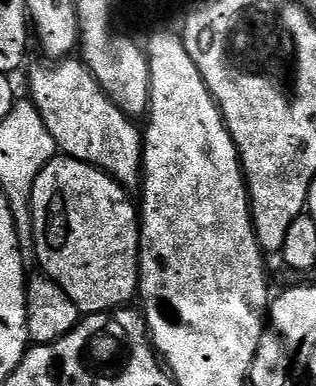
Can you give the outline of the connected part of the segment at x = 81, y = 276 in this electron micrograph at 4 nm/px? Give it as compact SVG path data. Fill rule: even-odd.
M58 155L47 163L47 167L43 167L43 171L39 171L39 179L35 179L35 191L33 192L33 238L35 239L35 247L37 248L36 264L43 270L45 276L49 277L55 283L59 283L59 287L63 287L63 291L67 291L67 295L71 295L71 299L75 303L75 307L79 307L82 314L90 313L108 313L111 309L119 309L130 304L129 301L138 296L139 293L139 262L141 259L141 227L139 224L139 209L136 204L129 202L131 197L130 190L120 185L111 174L105 173L101 169L97 169L93 165L83 163L74 157Z

